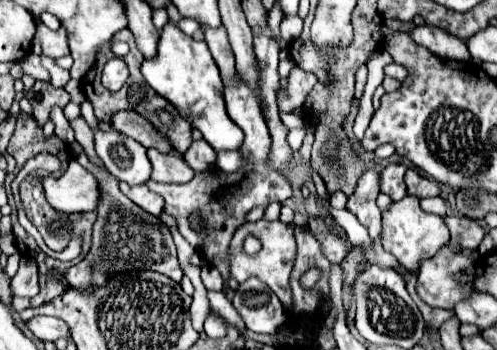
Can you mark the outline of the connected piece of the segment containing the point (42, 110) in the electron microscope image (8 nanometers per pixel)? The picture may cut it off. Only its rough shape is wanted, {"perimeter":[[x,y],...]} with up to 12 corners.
{"perimeter":[[35,81],[25,93],[41,127],[51,107],[65,107],[71,95],[47,81]]}

